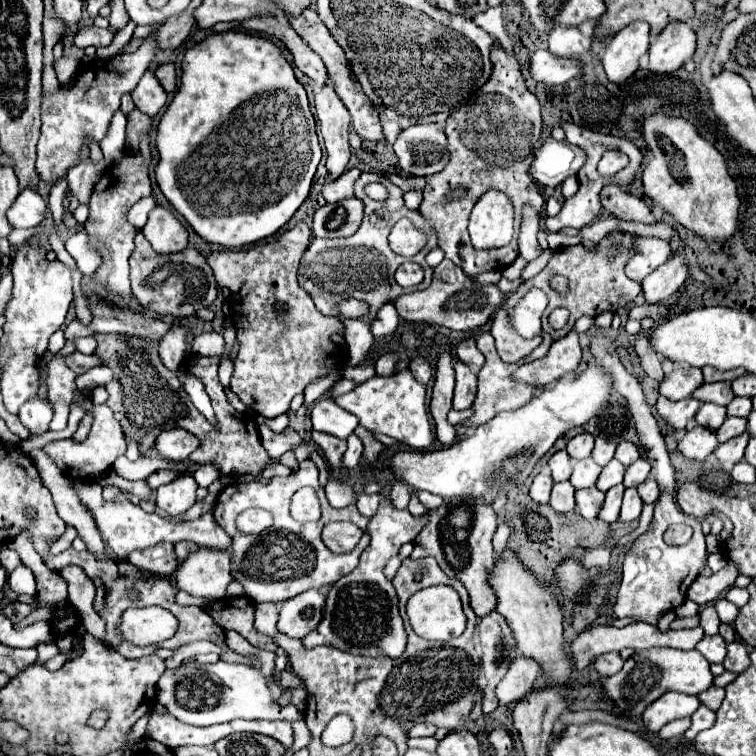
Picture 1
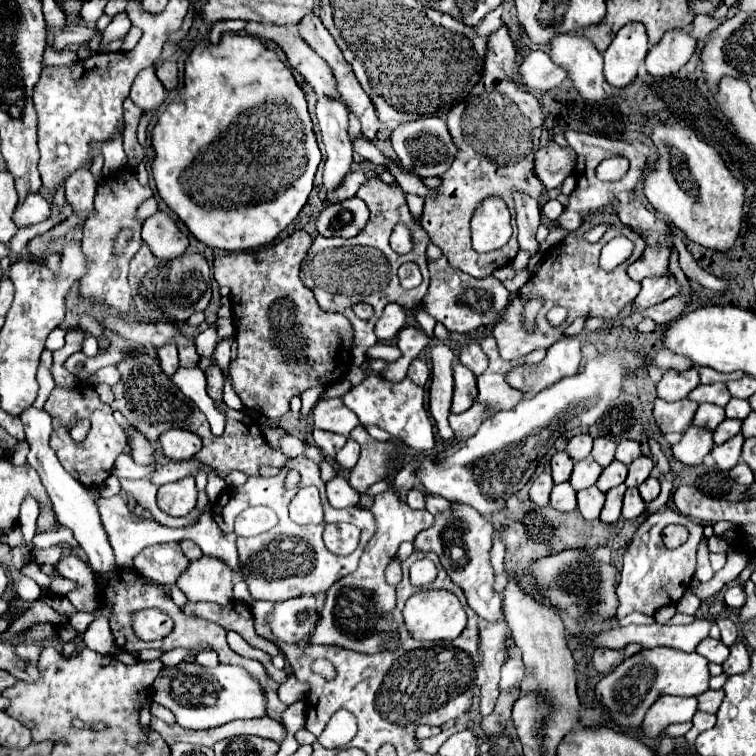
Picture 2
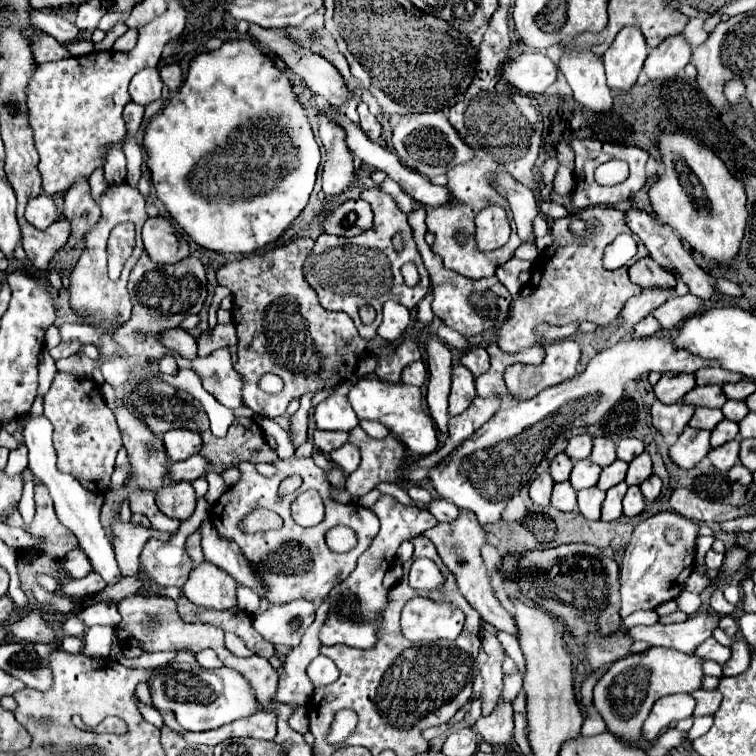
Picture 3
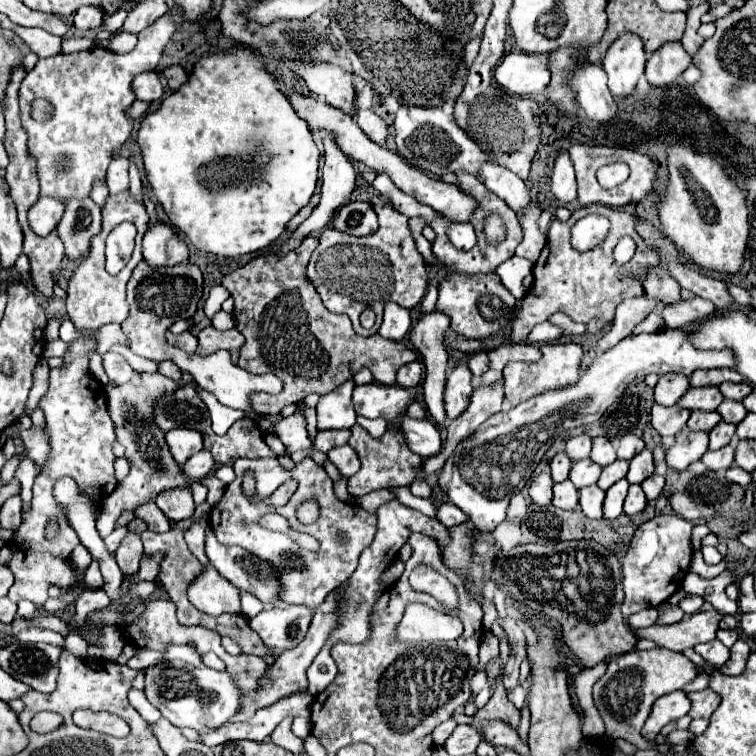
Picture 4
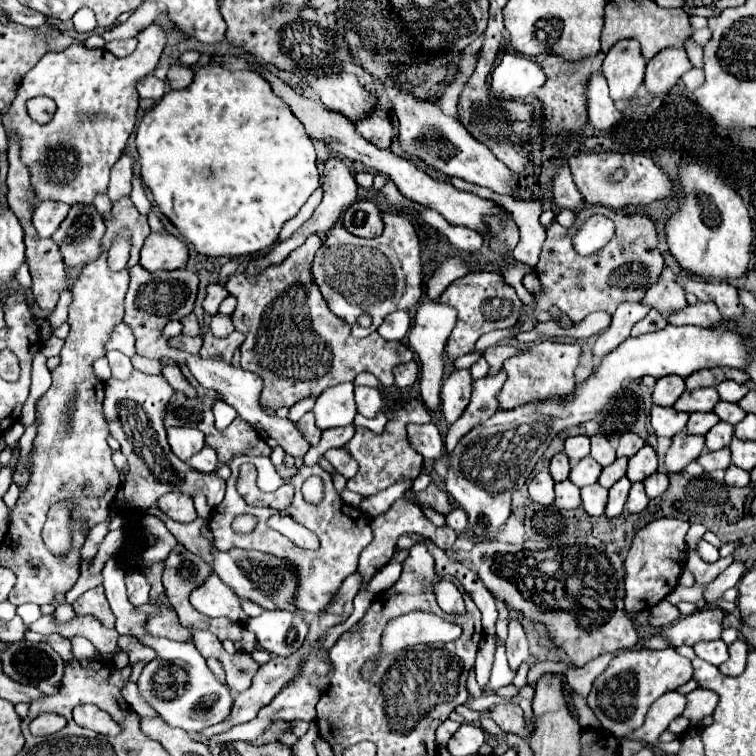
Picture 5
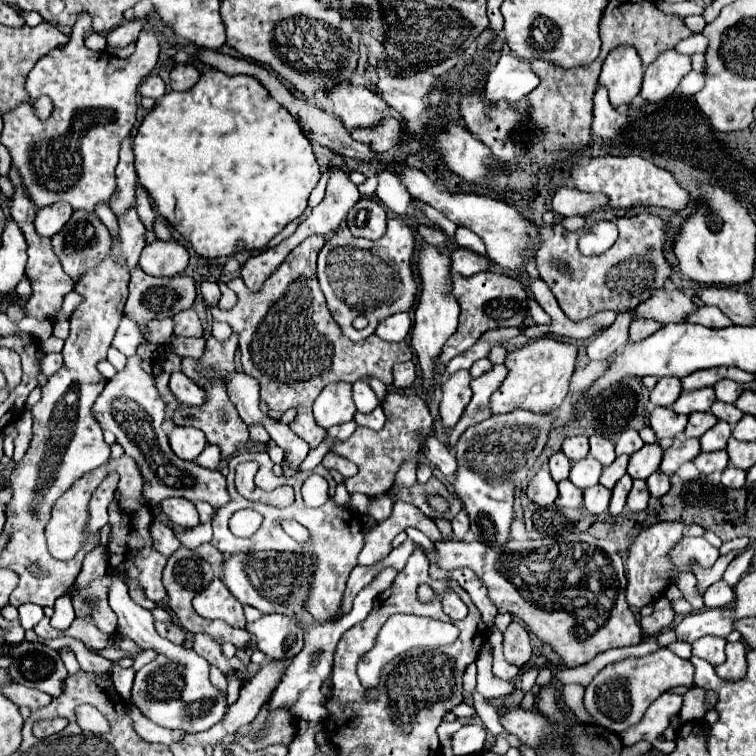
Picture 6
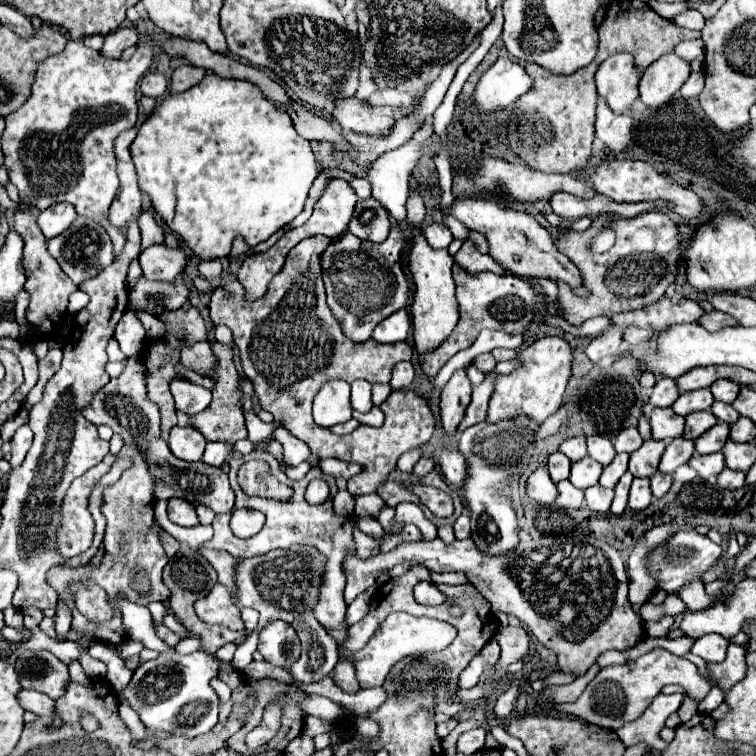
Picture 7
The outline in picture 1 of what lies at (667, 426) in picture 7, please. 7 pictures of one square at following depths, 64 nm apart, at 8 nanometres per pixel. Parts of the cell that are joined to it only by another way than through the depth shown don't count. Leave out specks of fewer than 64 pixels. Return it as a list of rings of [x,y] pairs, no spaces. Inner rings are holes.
[[[664,396],[658,398],[656,402],[656,410],[658,410],[658,418],[662,418],[673,430],[674,438],[679,442],[684,436],[684,428],[688,424],[690,418],[694,418],[694,414],[698,412],[702,402],[698,402],[696,398],[688,398],[688,400],[678,400],[672,402]]]

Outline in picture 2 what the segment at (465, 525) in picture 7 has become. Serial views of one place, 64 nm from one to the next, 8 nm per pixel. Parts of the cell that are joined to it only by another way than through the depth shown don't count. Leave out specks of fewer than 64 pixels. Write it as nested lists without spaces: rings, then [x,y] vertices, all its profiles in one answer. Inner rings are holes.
[[[426,496],[426,510],[432,512],[434,516],[440,514],[440,512],[446,512],[450,510],[450,502],[446,502],[444,498],[438,498],[438,496]]]

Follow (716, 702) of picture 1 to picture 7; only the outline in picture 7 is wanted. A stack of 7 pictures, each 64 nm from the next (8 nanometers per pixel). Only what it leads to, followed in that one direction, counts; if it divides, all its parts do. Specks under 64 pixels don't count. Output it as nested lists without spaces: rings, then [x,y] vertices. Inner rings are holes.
[[[684,698],[682,706],[680,706],[680,710],[678,710],[680,720],[682,720],[682,722],[688,722],[696,712],[698,712],[698,704],[694,704],[692,698]]]

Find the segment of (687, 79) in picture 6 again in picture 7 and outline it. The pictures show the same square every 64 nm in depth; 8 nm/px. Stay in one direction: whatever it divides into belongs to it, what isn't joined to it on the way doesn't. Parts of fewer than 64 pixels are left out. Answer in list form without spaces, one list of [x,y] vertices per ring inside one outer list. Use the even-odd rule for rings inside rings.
[[[692,71],[686,82],[680,88],[681,96],[684,99],[698,97],[702,92],[704,85],[705,85],[704,73]]]

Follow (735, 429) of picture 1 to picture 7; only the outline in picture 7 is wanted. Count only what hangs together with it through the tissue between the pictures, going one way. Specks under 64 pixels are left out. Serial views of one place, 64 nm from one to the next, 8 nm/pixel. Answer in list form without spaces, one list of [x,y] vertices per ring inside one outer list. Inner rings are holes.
[[[718,422],[716,426],[712,426],[710,430],[706,430],[700,438],[694,440],[694,448],[698,454],[712,454],[712,452],[720,452],[728,440],[730,434],[730,426],[724,422]]]

